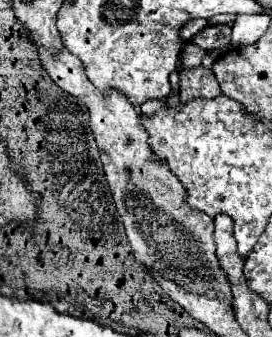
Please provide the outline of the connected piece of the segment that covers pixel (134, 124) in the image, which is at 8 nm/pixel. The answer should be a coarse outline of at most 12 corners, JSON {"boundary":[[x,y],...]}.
{"boundary":[[38,48],[90,112],[102,168],[138,262],[230,304],[214,222],[152,164],[136,108],[108,98],[66,48]]}

